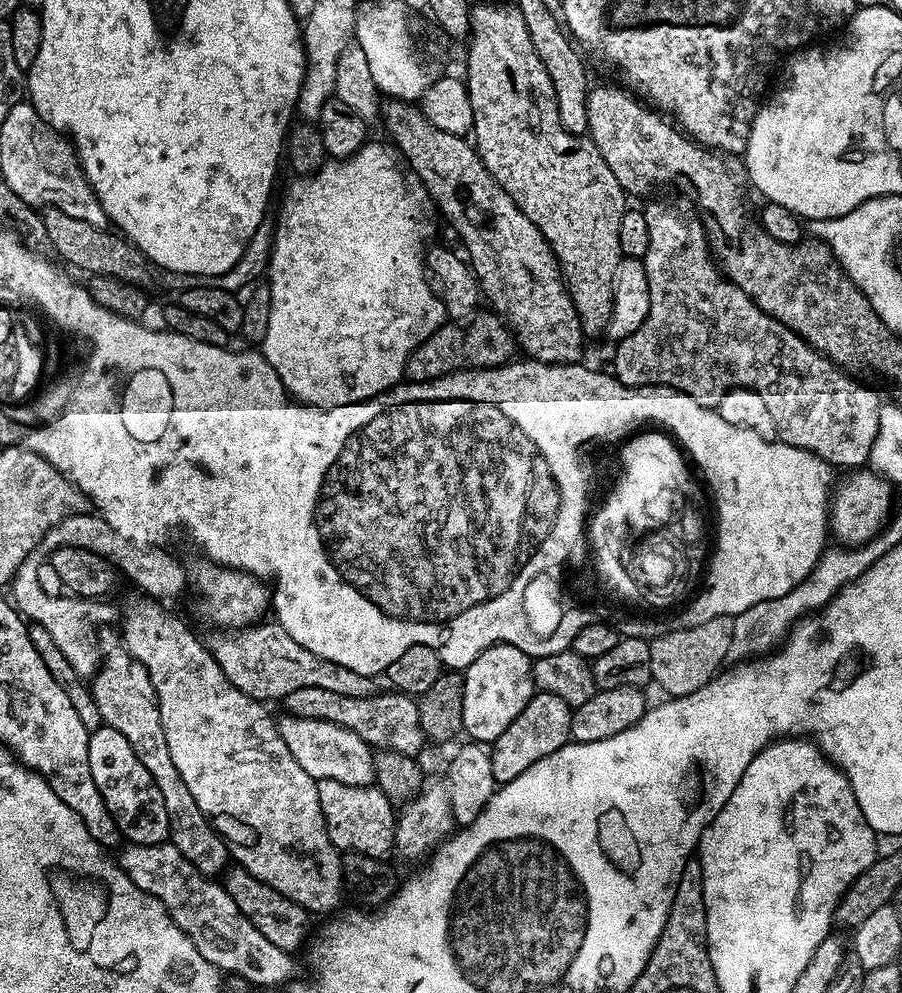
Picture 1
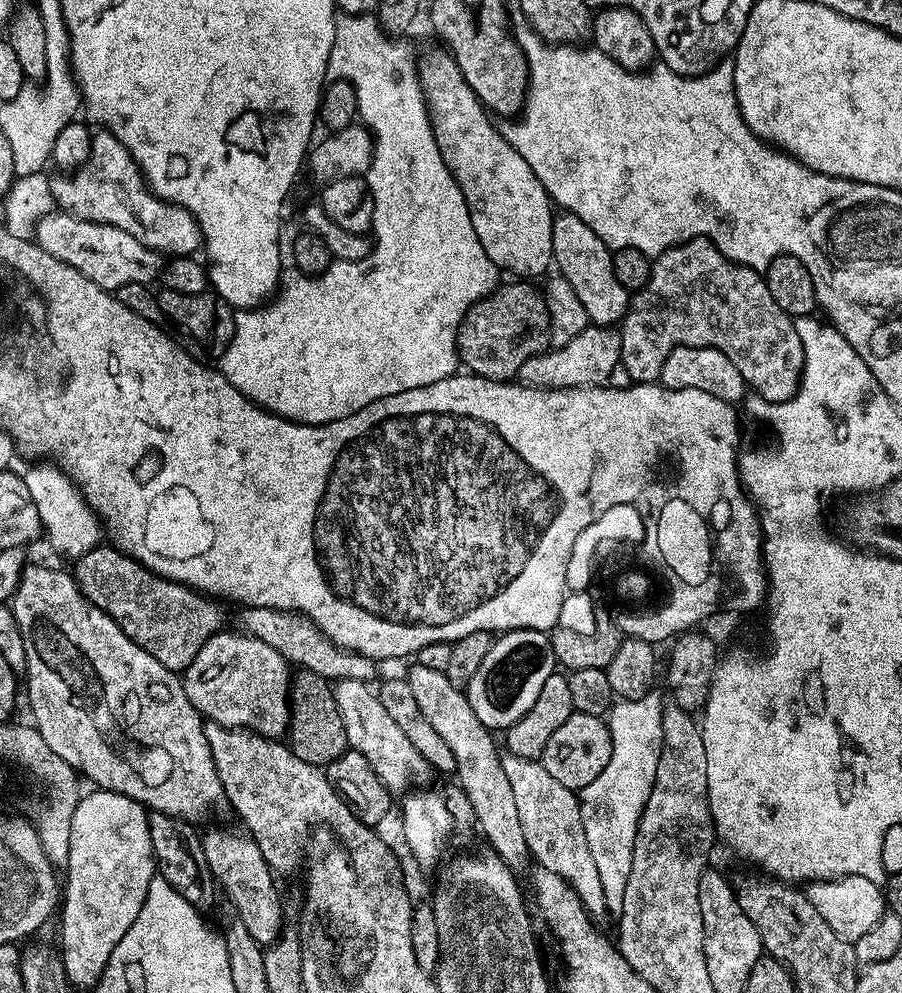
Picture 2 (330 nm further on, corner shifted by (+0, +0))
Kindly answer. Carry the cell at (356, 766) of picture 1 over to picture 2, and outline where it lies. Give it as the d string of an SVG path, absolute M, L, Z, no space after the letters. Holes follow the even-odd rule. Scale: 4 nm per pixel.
M221 630L205 642L205 645L202 646L198 654L195 655L190 666L185 668L182 672L182 679L184 689L186 690L186 698L190 698L190 702L200 712L201 717L203 717L205 721L221 724L227 728L242 728L269 738L280 738L287 733L288 721L290 719L290 665L287 660L282 658L282 654L278 654L278 650L274 650L274 646L266 646L266 642L258 642L258 638L246 636L239 630L233 630L233 632Z

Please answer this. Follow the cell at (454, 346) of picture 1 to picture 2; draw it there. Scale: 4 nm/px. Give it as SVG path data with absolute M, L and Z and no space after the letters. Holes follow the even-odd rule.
M512 282L505 288L489 291L488 295L467 312L464 320L460 324L460 329L456 335L458 341L458 351L460 354L460 364L469 373L477 377L485 376L491 380L511 381L517 375L522 366L530 358L539 356L541 352L549 347L552 338L552 323L548 307L544 301L544 293L539 287L535 288L532 282Z

